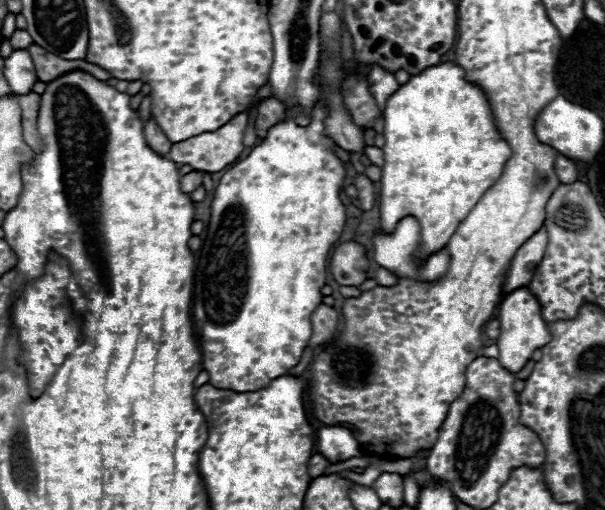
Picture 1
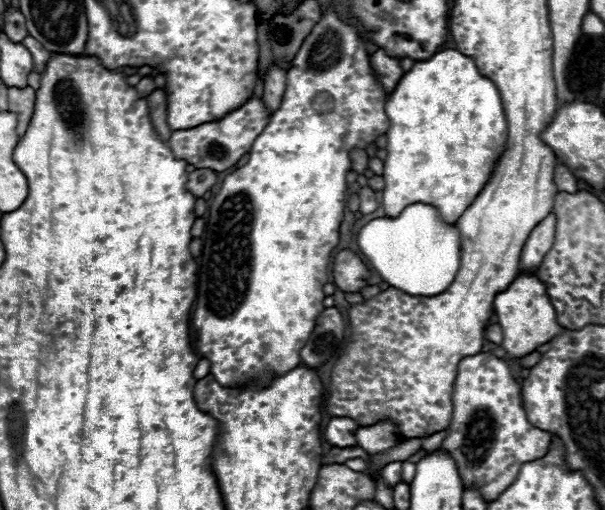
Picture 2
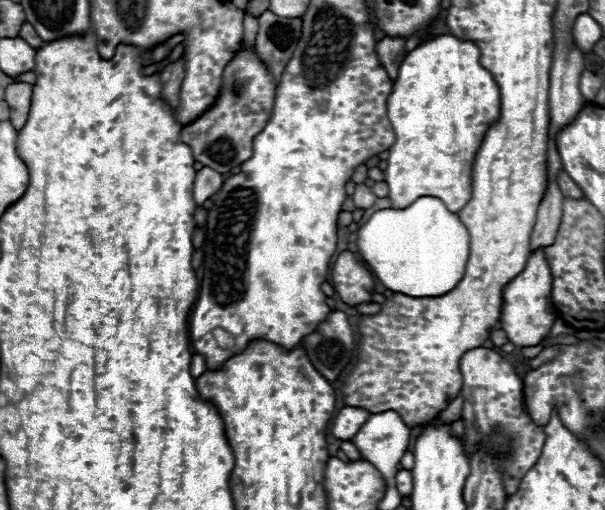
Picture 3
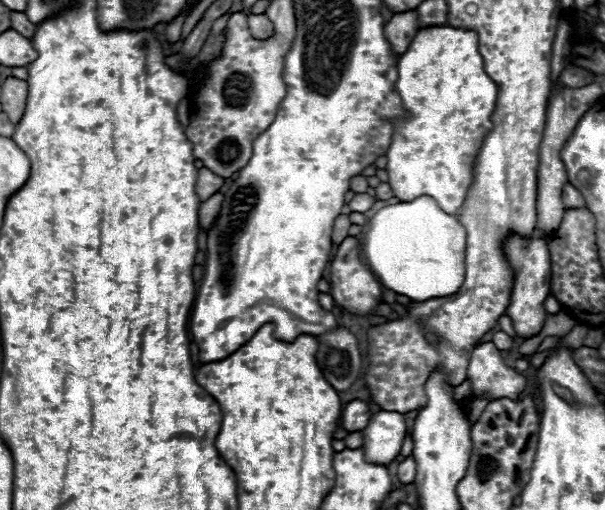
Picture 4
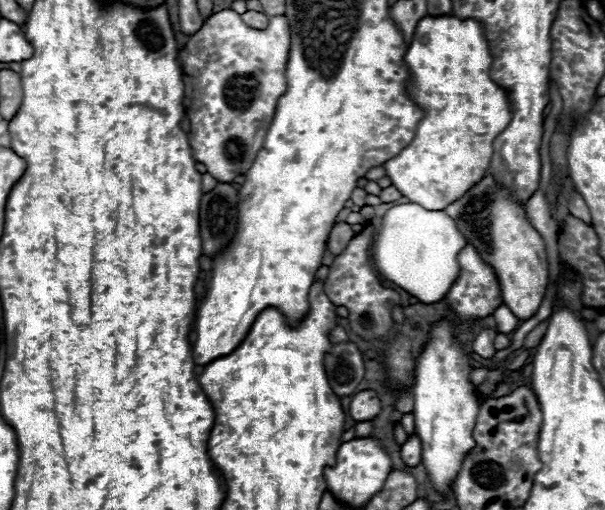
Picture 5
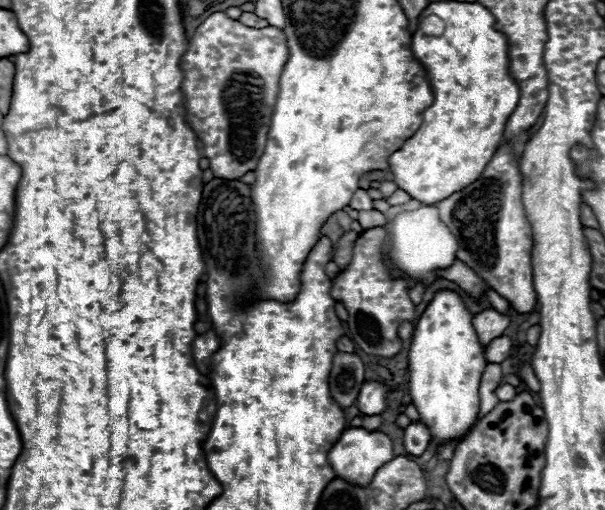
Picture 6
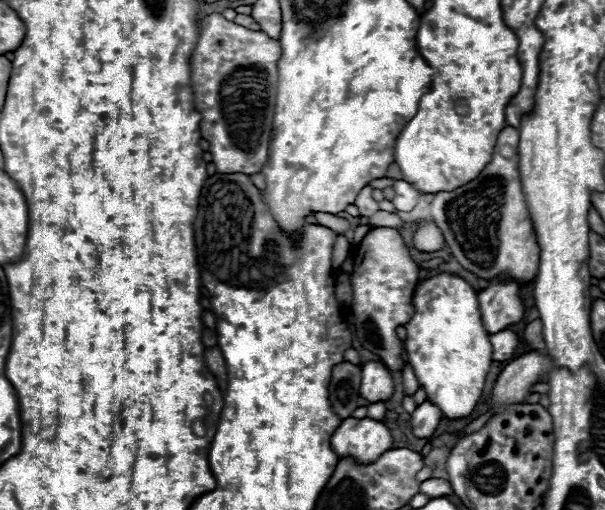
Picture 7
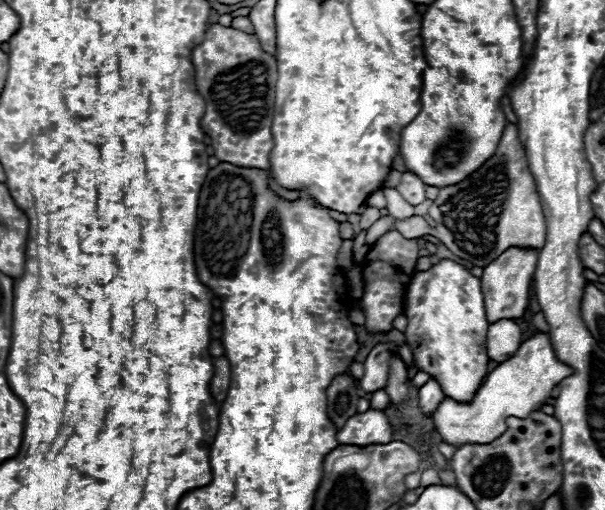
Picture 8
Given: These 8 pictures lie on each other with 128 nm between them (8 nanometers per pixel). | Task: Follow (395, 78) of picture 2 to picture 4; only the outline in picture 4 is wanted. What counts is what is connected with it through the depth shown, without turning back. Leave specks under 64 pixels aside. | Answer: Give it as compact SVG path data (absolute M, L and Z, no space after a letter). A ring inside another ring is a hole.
M416 12L396 14L384 26L384 36L390 42L390 48L396 56L400 56L408 50L410 42L416 36L416 26L418 26L418 14Z

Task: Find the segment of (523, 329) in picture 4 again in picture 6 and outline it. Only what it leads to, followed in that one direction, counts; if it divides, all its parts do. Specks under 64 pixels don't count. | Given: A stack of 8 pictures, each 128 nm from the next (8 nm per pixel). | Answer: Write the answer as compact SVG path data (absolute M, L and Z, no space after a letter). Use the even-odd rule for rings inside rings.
M500 146L494 154L492 162L486 166L482 176L466 186L464 190L448 196L444 202L436 204L440 220L452 230L456 240L460 242L458 258L466 262L478 276L482 276L502 298L506 298L516 312L532 312L536 308L536 290L534 290L534 274L532 274L532 228L524 212L522 204L522 176L518 164L510 152L510 146Z

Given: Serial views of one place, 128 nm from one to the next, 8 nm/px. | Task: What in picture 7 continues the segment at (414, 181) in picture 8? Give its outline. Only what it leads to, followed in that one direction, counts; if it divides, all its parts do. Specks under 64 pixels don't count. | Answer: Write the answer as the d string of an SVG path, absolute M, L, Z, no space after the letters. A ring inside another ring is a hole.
M396 180L396 182L394 182L394 190L396 190L396 196L394 196L392 204L394 204L396 210L402 210L402 212L412 210L412 208L416 206L418 198L422 196L412 184L408 184L408 182L404 182L404 180Z

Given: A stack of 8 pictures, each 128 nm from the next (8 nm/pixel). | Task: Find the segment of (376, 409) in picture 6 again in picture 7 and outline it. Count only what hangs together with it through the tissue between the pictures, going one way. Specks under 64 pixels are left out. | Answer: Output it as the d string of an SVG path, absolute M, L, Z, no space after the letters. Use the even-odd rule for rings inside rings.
M366 362L362 366L362 384L360 384L362 398L366 398L370 404L384 402L392 396L392 392L394 382L390 372L380 362Z

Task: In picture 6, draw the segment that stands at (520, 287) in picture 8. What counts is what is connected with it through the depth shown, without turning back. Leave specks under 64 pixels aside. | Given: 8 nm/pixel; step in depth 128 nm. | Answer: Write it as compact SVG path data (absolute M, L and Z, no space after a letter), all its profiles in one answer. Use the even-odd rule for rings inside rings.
M486 308L478 316L474 316L472 324L480 344L486 348L492 342L492 338L498 338L500 334L504 334L504 330L510 326L510 318L498 314L494 308Z

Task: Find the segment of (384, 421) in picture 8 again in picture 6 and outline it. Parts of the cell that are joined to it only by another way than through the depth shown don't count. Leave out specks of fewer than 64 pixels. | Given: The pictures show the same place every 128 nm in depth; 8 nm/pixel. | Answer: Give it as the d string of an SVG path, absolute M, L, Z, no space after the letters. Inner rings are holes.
M346 428L340 436L340 442L330 450L328 464L332 466L334 474L346 482L368 486L376 474L378 468L382 468L386 462L394 458L392 454L392 440L382 432L366 432L364 428Z

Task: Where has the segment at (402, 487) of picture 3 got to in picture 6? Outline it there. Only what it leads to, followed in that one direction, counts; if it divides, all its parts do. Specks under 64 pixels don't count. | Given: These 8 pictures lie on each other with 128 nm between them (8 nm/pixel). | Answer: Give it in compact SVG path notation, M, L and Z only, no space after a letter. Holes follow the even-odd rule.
M414 422L404 430L404 448L410 456L420 456L426 450L428 442L430 442L430 434L424 424Z

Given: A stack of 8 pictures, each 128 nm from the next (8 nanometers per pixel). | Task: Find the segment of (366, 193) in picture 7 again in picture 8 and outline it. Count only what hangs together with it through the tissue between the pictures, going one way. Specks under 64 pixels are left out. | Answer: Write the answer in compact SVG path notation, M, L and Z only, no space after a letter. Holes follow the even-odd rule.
M368 202L364 204L364 212L360 214L360 228L362 230L368 230L376 220L380 220L382 218L382 214L380 214L380 210L378 208L374 208L374 206L370 206Z

